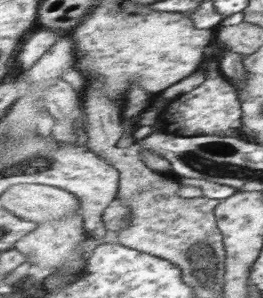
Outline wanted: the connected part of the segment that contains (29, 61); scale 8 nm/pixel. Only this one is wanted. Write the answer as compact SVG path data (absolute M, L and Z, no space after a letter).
M40 27L34 31L27 41L21 44L16 54L23 70L30 70L60 40L62 35L60 31L46 27Z

